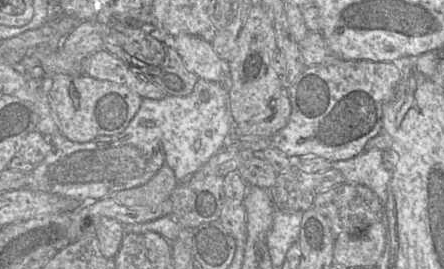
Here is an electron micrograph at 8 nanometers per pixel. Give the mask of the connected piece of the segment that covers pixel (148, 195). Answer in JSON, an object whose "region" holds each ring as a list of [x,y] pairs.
{"region":[[[164,165],[146,184],[121,190],[112,197],[127,208],[157,207],[172,196],[178,184],[173,170]]]}

